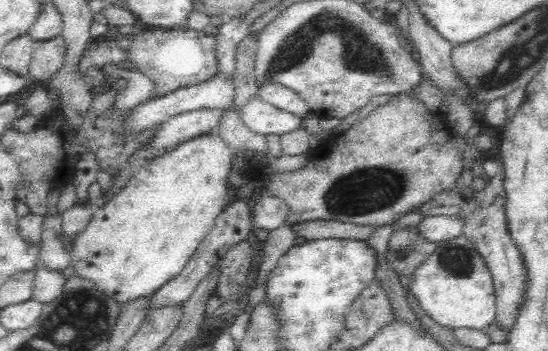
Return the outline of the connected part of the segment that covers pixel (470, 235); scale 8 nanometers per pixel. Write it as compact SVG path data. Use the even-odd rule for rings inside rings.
M496 156L500 172L496 176L487 178L484 190L474 190L472 187L458 188L446 187L444 190L432 195L428 202L419 206L422 216L455 216L461 220L461 235L467 238L476 252L482 257L487 269L492 275L493 287L496 297L496 310L492 322L510 335L518 324L520 308L528 302L528 288L530 288L530 271L526 259L516 245L508 215L506 215L506 189L504 189L504 161Z

